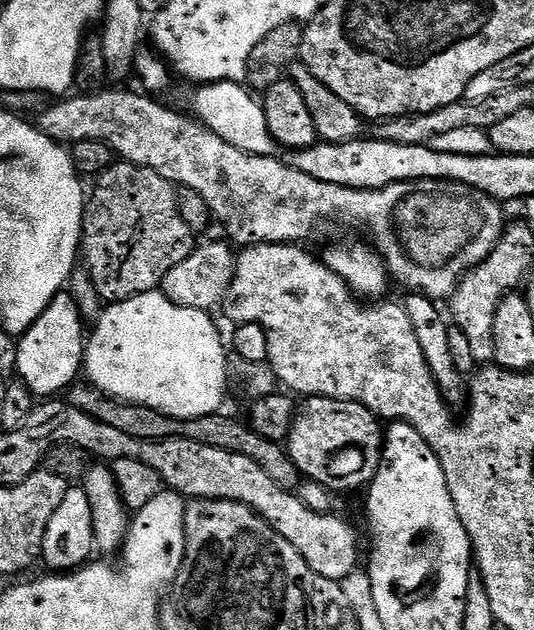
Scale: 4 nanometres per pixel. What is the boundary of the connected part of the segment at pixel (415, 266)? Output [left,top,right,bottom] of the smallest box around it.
[35,88,507,300]

